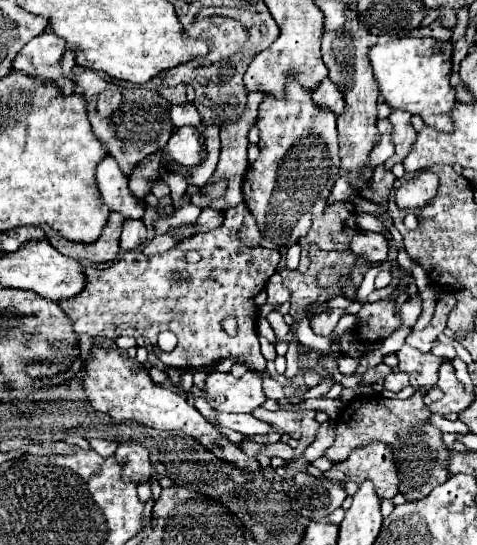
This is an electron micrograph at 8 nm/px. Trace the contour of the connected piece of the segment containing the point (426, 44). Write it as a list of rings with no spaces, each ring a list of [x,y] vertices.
[[[401,38],[387,40],[369,50],[371,66],[379,82],[379,92],[391,108],[407,110],[423,118],[427,126],[433,126],[443,132],[453,132],[451,112],[457,106],[455,90],[449,82],[451,78],[451,58],[453,44],[451,40],[437,38]]]

